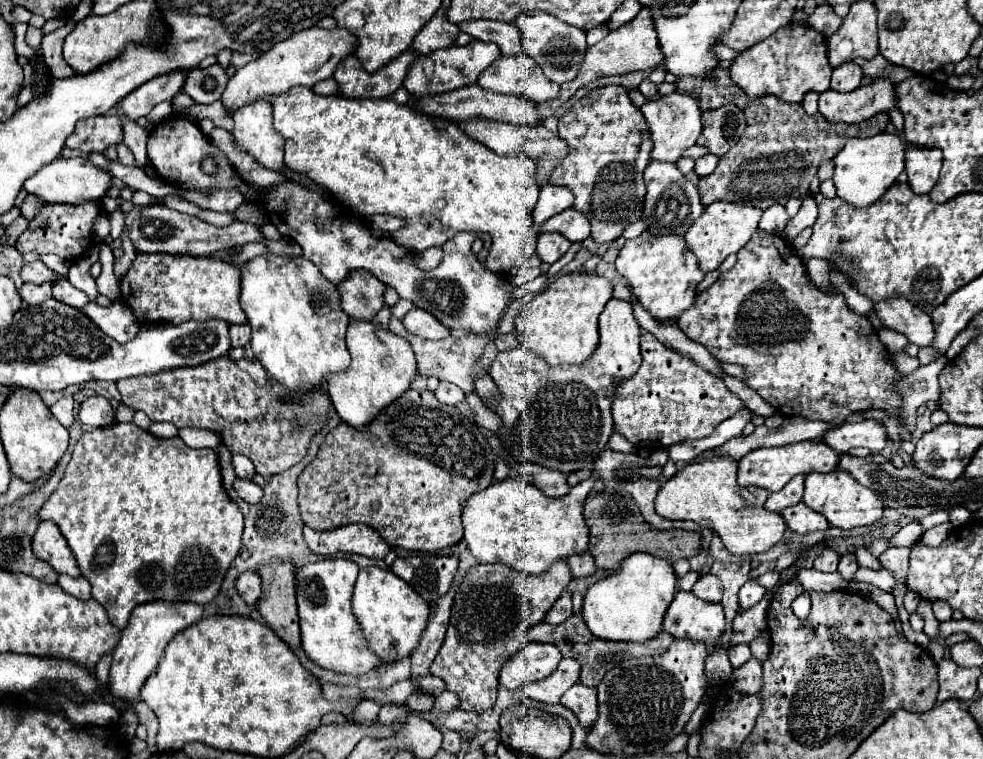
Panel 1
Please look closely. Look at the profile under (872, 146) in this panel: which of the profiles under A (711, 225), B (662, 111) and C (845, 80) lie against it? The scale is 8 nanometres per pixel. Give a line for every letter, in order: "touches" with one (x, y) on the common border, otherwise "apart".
A: apart
B: apart
C: apart

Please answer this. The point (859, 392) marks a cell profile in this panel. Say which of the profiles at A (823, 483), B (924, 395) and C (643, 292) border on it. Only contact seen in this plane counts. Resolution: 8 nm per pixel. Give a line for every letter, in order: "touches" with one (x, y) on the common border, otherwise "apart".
A: apart
B: touches (901, 395)
C: touches (689, 308)

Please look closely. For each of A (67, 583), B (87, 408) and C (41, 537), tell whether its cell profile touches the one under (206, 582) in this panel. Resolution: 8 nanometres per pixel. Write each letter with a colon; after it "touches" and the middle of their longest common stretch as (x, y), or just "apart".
A: touches (90, 584)
B: touches (107, 426)
C: touches (66, 542)

